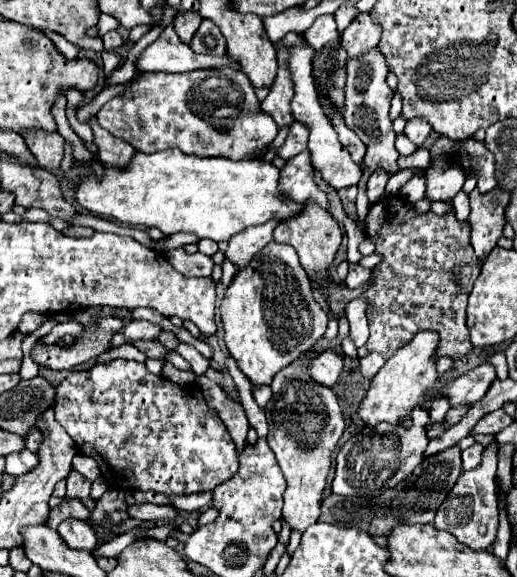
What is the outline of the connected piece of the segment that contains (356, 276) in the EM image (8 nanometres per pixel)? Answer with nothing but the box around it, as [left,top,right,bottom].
[346,264,370,288]

